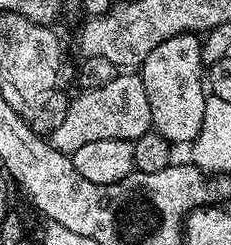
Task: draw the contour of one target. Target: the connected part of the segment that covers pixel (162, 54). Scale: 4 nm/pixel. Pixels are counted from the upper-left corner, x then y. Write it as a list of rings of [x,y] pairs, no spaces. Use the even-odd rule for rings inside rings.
[[[179,34],[165,40],[165,44],[157,44],[157,48],[153,48],[149,56],[145,56],[141,77],[149,98],[154,133],[165,136],[165,140],[172,144],[194,143],[203,127],[205,104],[209,97],[209,90],[205,85],[205,63],[200,35]]]

